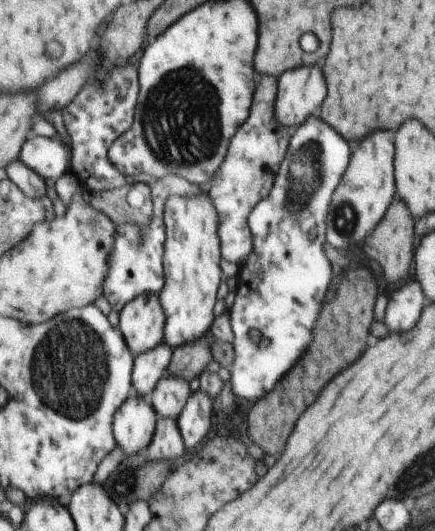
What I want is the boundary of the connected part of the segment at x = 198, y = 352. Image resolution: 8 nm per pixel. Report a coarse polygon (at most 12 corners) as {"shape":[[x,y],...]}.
{"shape":[[209,342],[174,349],[169,376],[188,383],[211,360]]}

